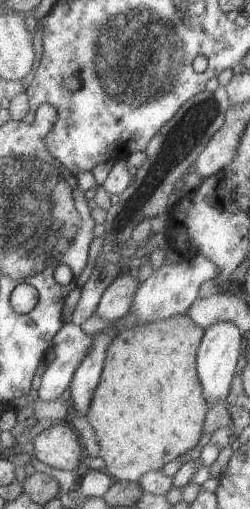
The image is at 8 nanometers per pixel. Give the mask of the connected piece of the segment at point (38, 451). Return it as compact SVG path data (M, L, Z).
M69 421L54 422L40 432L33 445L37 461L56 469L75 472L85 457L81 436Z

